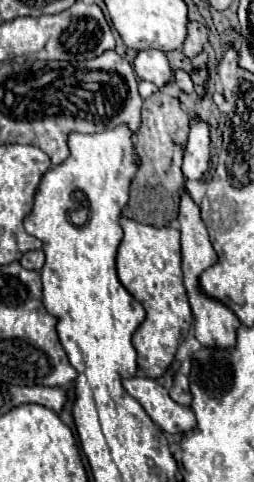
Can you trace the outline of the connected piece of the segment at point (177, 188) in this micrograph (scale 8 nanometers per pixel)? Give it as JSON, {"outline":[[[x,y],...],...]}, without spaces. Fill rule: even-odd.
{"outline":[[[159,90],[143,102],[141,126],[135,134],[135,148],[139,152],[141,166],[131,182],[131,198],[127,208],[123,210],[123,216],[143,224],[151,224],[155,228],[163,228],[169,226],[171,222],[177,222],[179,202],[185,186],[181,160],[187,134],[189,116],[181,110],[177,98],[171,98],[167,92]]]}

